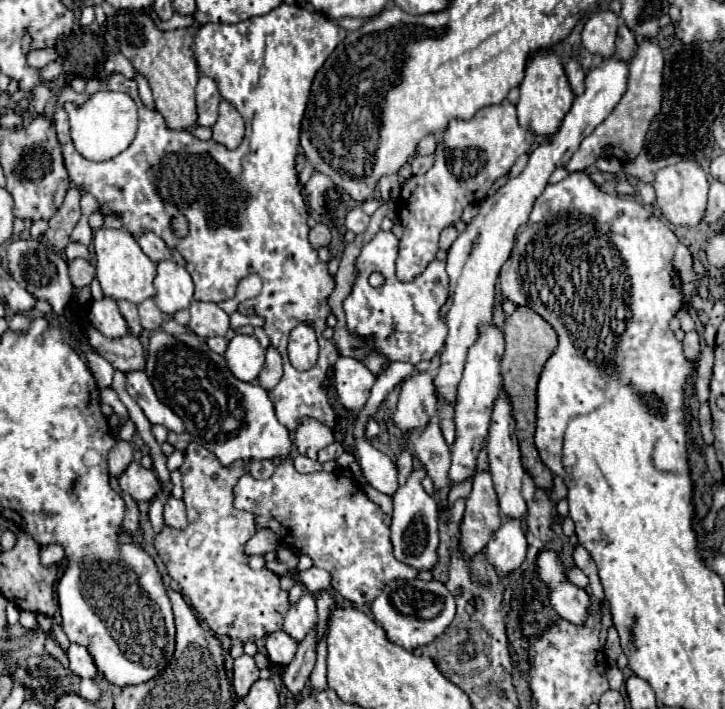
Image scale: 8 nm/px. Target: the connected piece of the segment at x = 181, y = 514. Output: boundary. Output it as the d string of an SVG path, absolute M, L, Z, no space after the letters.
M170 496L166 500L166 504L164 504L164 522L166 522L166 526L176 528L176 530L184 530L188 526L186 510L184 510L182 500L176 500L174 496Z

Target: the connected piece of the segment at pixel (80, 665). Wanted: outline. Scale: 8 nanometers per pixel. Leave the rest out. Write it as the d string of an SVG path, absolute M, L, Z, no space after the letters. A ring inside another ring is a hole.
M70 644L70 648L66 650L68 654L68 662L70 662L70 670L76 672L80 678L92 678L92 680L100 680L100 672L96 672L96 664L92 664L92 656L88 654L88 650L80 644Z

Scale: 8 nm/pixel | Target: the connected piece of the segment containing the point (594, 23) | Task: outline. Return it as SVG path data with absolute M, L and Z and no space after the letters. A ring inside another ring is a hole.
M612 10L596 12L588 18L582 30L582 44L590 54L610 58L614 54L614 40L618 30L618 16Z

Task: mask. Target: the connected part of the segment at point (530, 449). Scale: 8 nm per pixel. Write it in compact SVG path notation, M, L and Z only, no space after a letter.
M518 306L514 314L510 314L502 326L504 340L506 340L506 352L502 358L502 378L504 378L504 392L508 394L510 406L512 406L512 416L516 420L516 438L520 444L522 452L522 464L526 472L534 478L536 486L542 490L552 488L552 472L542 464L536 446L534 446L534 428L536 428L536 384L542 372L544 362L550 358L554 352L558 340L554 328L532 308L528 306Z

